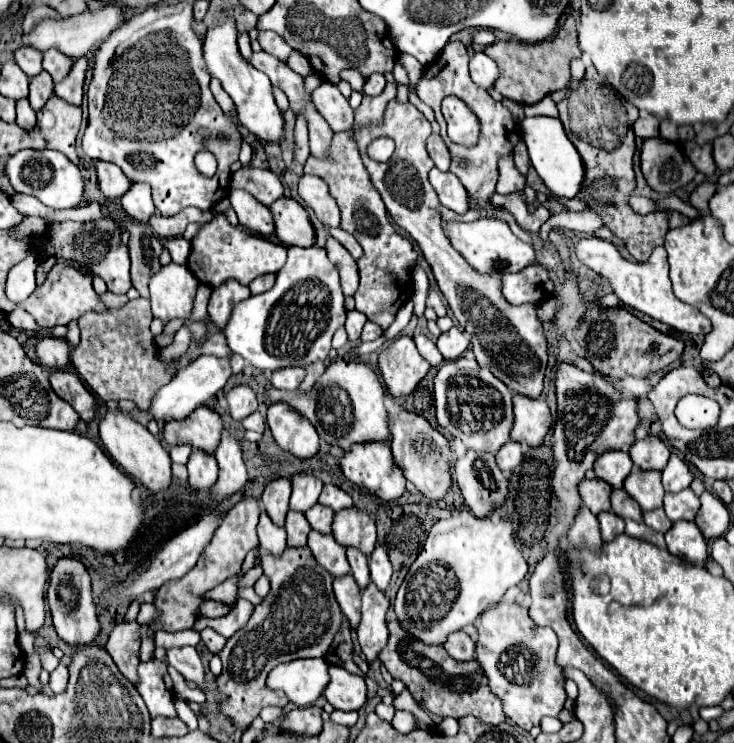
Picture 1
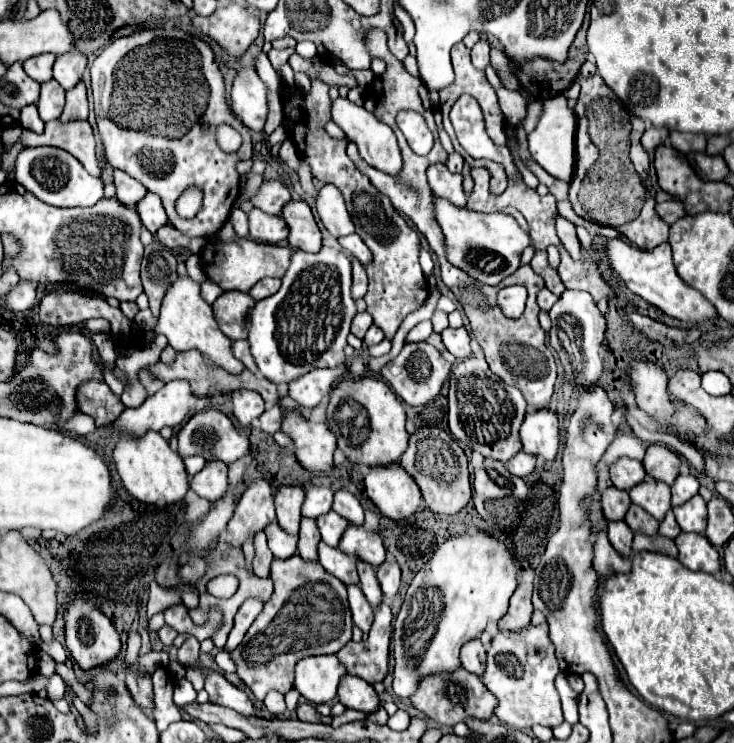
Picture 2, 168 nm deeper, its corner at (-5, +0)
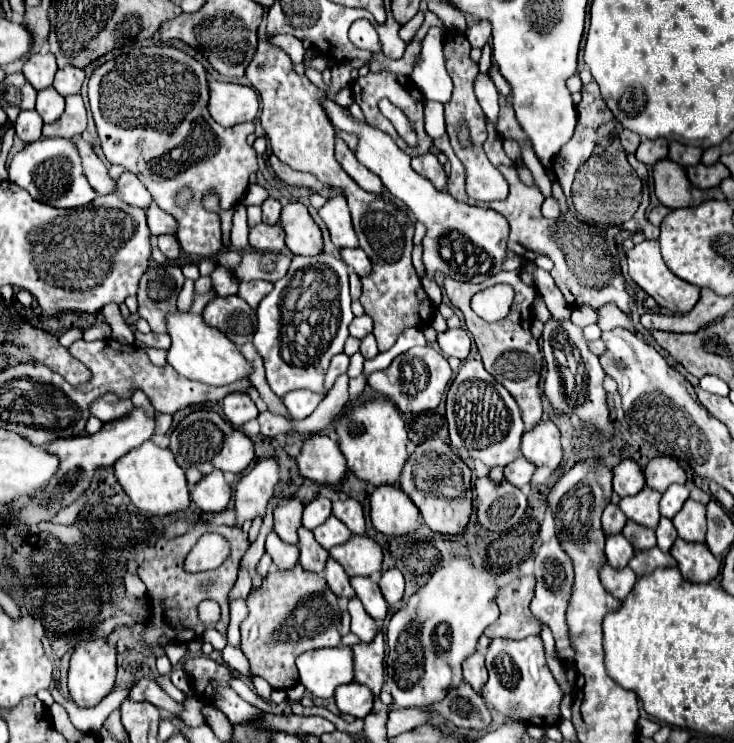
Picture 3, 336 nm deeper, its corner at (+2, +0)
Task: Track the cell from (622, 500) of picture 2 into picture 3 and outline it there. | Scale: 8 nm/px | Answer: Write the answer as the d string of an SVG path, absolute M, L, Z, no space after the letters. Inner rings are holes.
M609 504L605 508L605 512L603 512L603 532L607 536L621 534L621 530L625 528L625 522L627 522L627 518L623 516L623 512L619 512L619 506Z

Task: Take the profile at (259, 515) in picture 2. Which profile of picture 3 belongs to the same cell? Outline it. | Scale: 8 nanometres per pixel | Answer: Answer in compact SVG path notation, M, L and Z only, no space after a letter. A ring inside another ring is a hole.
M265 458L245 474L235 490L235 512L237 526L255 516L265 516L267 500L273 496L273 486L279 482L279 464L275 458Z

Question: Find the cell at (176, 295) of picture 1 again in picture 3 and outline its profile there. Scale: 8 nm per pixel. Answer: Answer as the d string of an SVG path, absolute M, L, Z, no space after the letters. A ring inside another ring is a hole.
M173 312L167 316L167 330L173 340L167 352L167 364L171 364L181 376L211 386L225 386L235 380L247 380L253 366L243 358L239 348L217 328L203 322L203 316L189 312Z

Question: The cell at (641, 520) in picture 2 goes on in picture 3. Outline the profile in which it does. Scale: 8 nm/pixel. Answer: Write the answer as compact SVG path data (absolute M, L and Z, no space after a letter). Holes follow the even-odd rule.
M629 520L627 526L623 528L623 536L625 536L625 538L631 542L631 546L633 546L635 550L639 550L639 552L655 548L655 532L649 530L649 528L643 528L643 526L639 526L639 524L631 522L631 520Z

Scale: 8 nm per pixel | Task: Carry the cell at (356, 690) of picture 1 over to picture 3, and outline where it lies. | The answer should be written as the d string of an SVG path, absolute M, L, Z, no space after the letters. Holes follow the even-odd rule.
M359 682L339 686L335 690L335 702L341 712L351 714L355 718L365 718L373 708L371 690L367 686L361 686Z

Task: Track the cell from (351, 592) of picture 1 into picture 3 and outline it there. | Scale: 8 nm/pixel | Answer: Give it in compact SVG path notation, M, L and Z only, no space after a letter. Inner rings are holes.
M351 598L347 608L349 608L349 614L351 614L351 632L361 642L371 642L377 636L377 632L379 632L377 622L371 616L367 616L363 606L359 604L359 598Z

